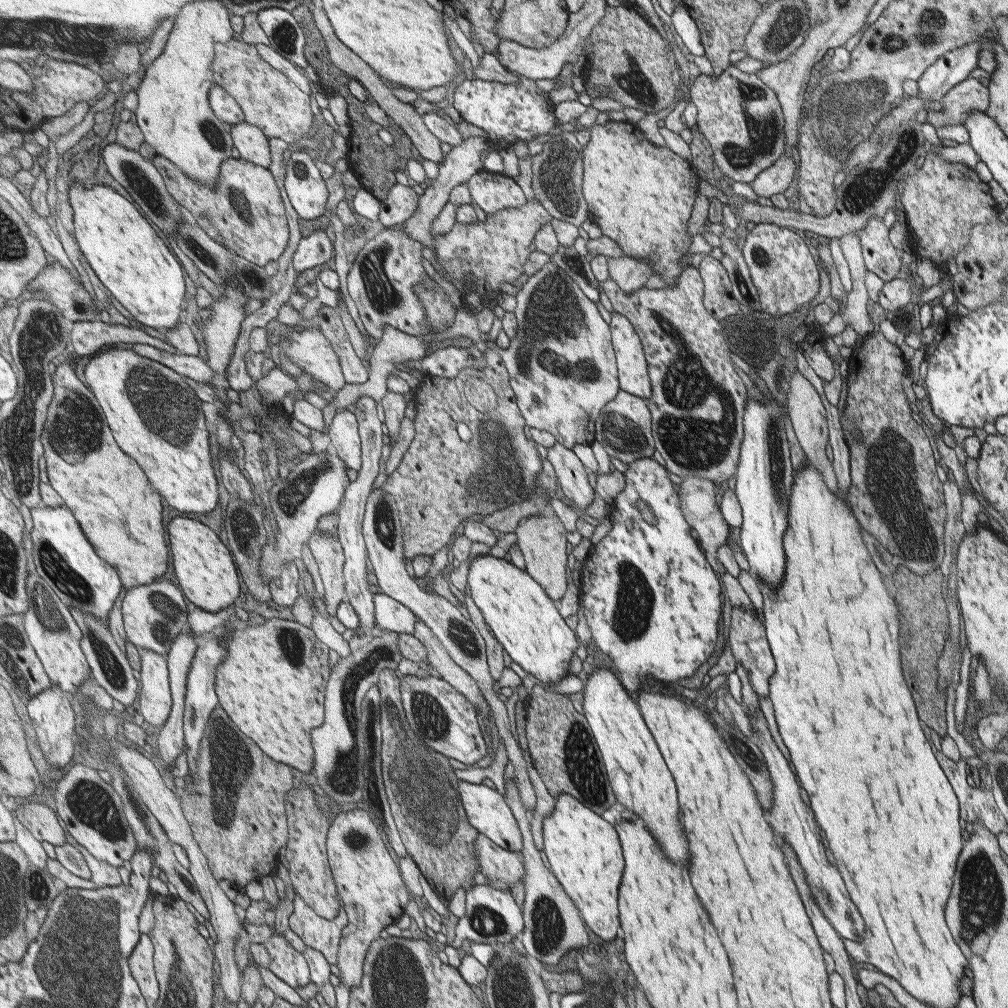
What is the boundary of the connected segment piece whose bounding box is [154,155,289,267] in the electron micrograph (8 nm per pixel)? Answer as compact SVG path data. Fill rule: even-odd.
M155 156L154 163L175 202L190 212L215 242L262 267L284 255L289 242L287 210L278 180L267 167L243 158L228 158L222 164L217 189L214 189L191 178L167 157Z

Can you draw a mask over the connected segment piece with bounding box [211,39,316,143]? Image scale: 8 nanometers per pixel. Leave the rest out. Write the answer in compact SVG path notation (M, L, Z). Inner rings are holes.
M242 39L230 40L227 44L216 42L215 61L213 73L215 84L223 86L229 94L232 94L242 106L249 124L258 126L269 138L281 138L290 142L303 140L313 130L316 107L313 95L307 94L299 85L296 85L286 74L276 70L258 52L256 45L249 44Z

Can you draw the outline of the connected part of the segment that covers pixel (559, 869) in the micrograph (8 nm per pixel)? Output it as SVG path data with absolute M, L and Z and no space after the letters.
M563 793L556 810L544 820L544 853L580 917L599 938L611 940L619 930L617 886L623 858L615 830L570 794Z

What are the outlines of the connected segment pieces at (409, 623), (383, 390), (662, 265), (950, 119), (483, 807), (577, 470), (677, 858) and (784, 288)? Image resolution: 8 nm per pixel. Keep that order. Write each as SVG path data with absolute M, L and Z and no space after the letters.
M385 593L375 594L374 603L376 604L376 624L380 629L397 634L415 632L418 616L407 605Z
M387 324L383 338L371 347L371 358L367 360L369 380L359 385L361 395L380 403L387 394L387 380L392 370L401 363L423 359L427 346L419 337Z
M607 121L603 125L589 126L590 139L582 146L582 185L581 194L591 214L591 222L601 228L601 232L615 240L625 256L647 260L653 274L659 274L671 286L684 266L679 265L679 258L689 248L689 238L685 234L685 224L697 192L697 176L689 166L689 161L681 160L667 148L653 146L637 130L635 124L626 121Z
M969 76L950 88L939 101L942 104L941 122L962 124L971 111L984 111L988 107L988 88Z
M460 781L460 794L470 823L484 835L487 835L493 842L496 842L501 848L512 851L522 851L524 847L524 838L522 830L518 825L518 819L514 811L506 801L506 795L499 794L496 789L489 788L480 782Z
M557 442L548 449L548 460L553 464L560 482L560 497L569 499L579 510L589 506L594 490L587 481L587 471L571 449Z
M596 668L582 688L582 713L600 750L603 768L609 776L610 789L615 800L625 806L633 818L642 820L645 828L661 844L665 854L675 864L683 866L687 860L687 842L679 826L676 786L656 742L645 728L637 704L623 690L623 685L609 672Z
M760 222L745 235L740 246L750 281L756 288L760 310L779 318L799 310L805 302L815 298L819 290L819 272L803 240L793 234L791 228L779 228L776 224Z

